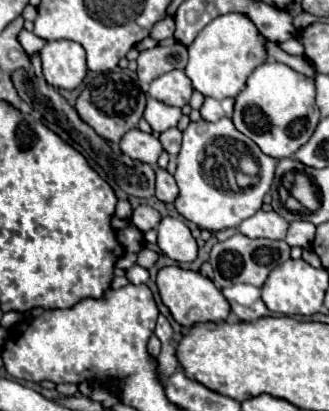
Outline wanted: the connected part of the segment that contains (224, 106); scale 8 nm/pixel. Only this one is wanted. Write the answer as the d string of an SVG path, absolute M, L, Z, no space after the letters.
M205 98L203 106L201 106L201 118L207 122L215 122L219 118L231 118L233 108L231 108L231 98L227 100L215 100L215 98Z

